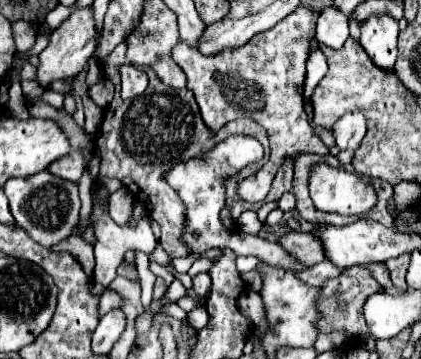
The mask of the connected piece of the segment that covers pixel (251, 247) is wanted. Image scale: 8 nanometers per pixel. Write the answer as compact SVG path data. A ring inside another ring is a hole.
M230 136L226 142L218 144L212 152L204 154L202 158L182 162L170 172L170 186L174 186L174 190L178 192L180 200L186 206L186 228L182 230L180 240L184 242L184 246L190 250L192 256L200 256L212 248L230 248L238 256L256 256L270 266L280 266L292 272L304 270L304 266L298 264L290 254L286 254L286 250L282 250L282 246L278 246L276 242L268 242L260 236L248 236L242 232L236 234L228 230L220 220L220 204L224 204L222 178L236 174L240 168L244 168L250 162L262 160L262 156L264 150L258 140L248 136Z

